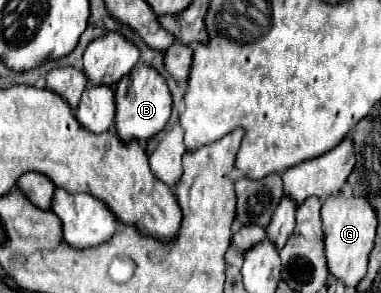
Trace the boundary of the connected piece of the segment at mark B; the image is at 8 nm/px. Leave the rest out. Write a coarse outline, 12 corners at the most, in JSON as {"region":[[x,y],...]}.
{"region":[[138,63],[116,83],[114,127],[124,141],[164,129],[172,95]]}

